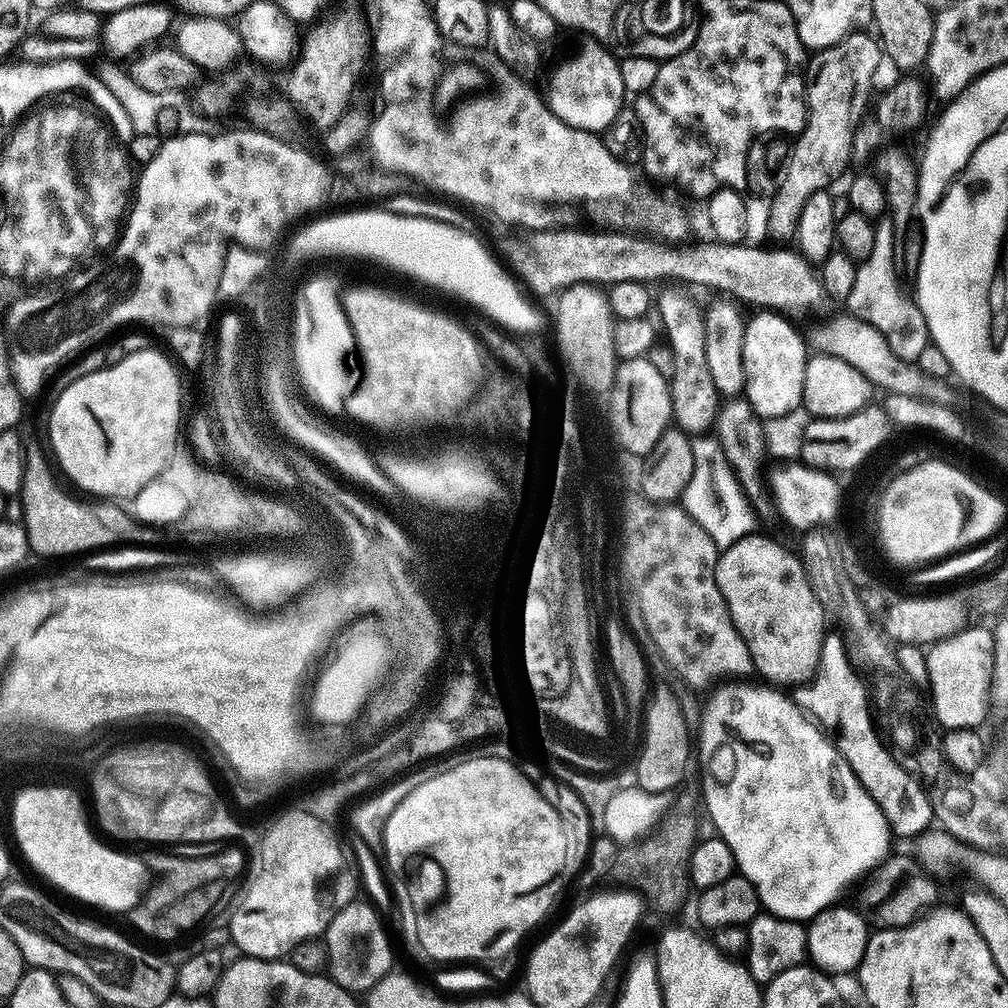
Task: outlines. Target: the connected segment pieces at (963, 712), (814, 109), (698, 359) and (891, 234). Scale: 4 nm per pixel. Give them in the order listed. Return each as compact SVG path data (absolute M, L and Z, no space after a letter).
M966 626L958 634L940 640L927 649L928 679L927 691L930 693L930 708L941 729L974 728L979 729L983 720L989 719L988 691L991 684L991 668L994 662L995 638L993 629L988 626Z
M857 30L842 38L834 46L819 49L806 64L806 95L808 121L795 137L788 169L783 169L780 189L770 197L768 232L776 240L791 241L796 234L802 206L815 192L823 192L844 172L852 160L852 143L856 128L870 108L873 99L872 83L880 60L885 59L879 39L864 30Z
M684 286L664 288L654 300L662 332L668 335L668 344L672 347L672 356L676 359L676 373L671 373L672 410L674 420L685 433L704 432L716 424L716 414L720 410L722 397L716 391L714 378L710 376L710 366L706 360L706 326L704 325L704 308L696 305L689 289Z
M884 218L876 224L874 250L870 250L865 260L859 261L846 307L851 315L874 326L874 330L878 330L878 334L886 338L894 354L898 354L903 360L916 362L919 361L922 350L926 350L930 343L930 337L926 318L916 305L913 293L909 289L907 292L900 285L900 272L896 269L896 235L898 232L891 219Z

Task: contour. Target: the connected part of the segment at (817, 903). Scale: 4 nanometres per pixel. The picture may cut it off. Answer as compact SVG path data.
M772 686L763 687L740 688L733 694L729 704L712 704L708 708L708 721L704 724L704 732L708 737L705 738L704 744L712 748L712 753L708 756L708 776L712 779L712 784L704 788L704 808L708 811L713 826L716 827L715 835L724 840L726 846L730 846L736 859L739 875L747 878L756 888L761 909L778 918L807 922L813 920L822 910L833 907L839 901L836 899L839 898L840 892L846 891L855 880L862 879L863 881L869 874L875 873L884 861L889 859L893 851L891 848L894 837L892 831L888 829L882 810L878 810L874 798L866 794L862 782L858 782L854 770L850 770L846 758L840 756L840 751L836 749L831 739L809 717L805 716L804 711L793 702L791 695L784 693L783 696L780 693L783 691Z

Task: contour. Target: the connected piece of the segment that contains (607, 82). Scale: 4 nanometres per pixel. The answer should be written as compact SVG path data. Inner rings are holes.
M588 38L583 42L585 44L565 64L557 66L548 84L546 99L549 110L562 118L566 126L600 134L610 127L616 115L625 107L622 70L620 60L600 41Z

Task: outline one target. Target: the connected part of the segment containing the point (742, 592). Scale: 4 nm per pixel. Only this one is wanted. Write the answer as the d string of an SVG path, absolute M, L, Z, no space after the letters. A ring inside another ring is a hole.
M753 534L723 549L716 557L716 581L726 598L732 621L742 634L746 646L752 654L752 664L757 673L765 676L772 686L795 686L806 684L815 676L822 654L822 642L826 635L824 607L818 602L808 581L808 570L799 555L796 556L784 544L771 540L768 536Z

